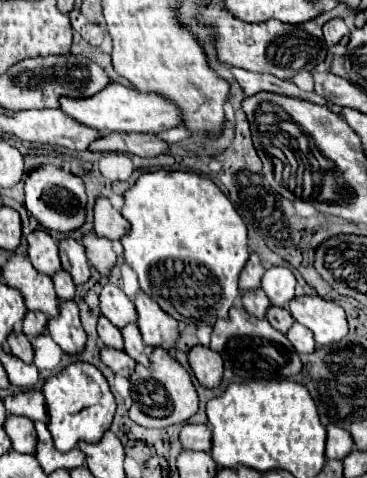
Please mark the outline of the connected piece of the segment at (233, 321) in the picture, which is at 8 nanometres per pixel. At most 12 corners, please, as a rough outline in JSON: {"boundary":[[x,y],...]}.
{"boundary":[[244,308],[214,324],[210,348],[240,380],[302,370],[292,342]]}

